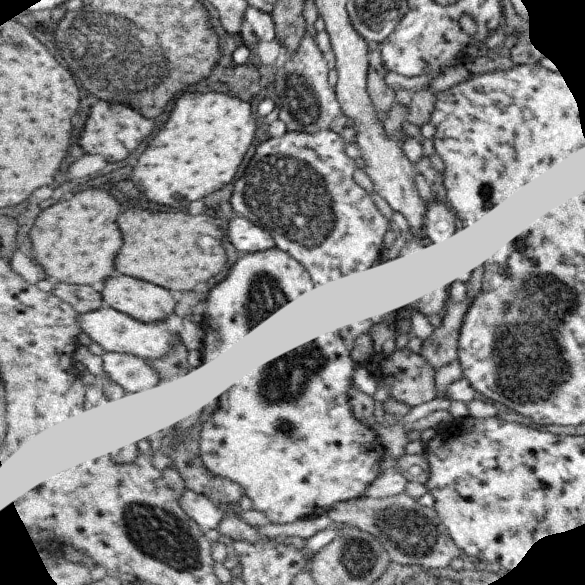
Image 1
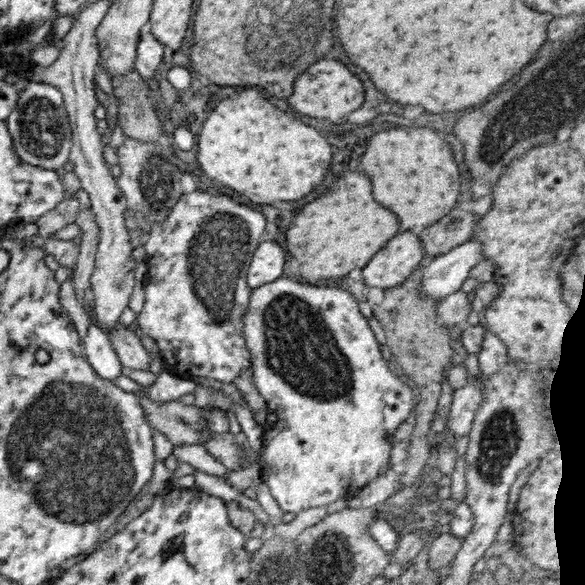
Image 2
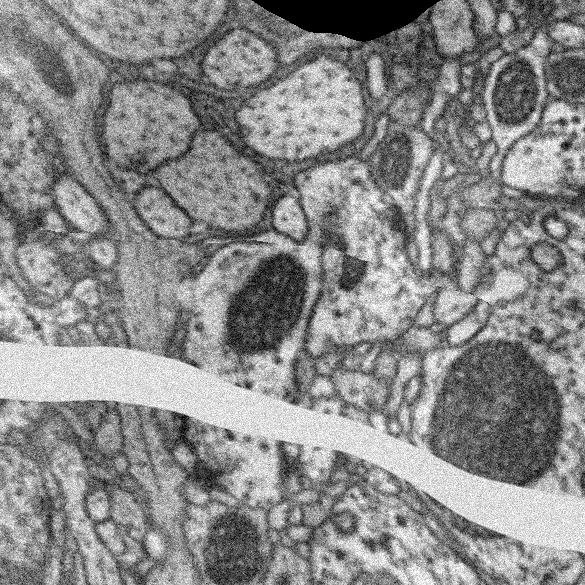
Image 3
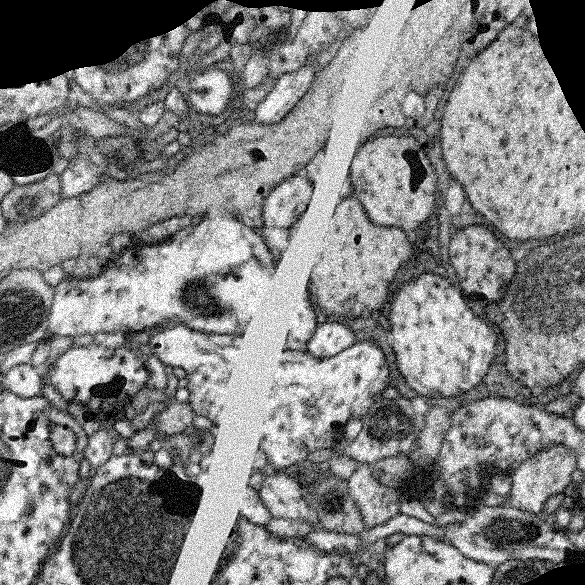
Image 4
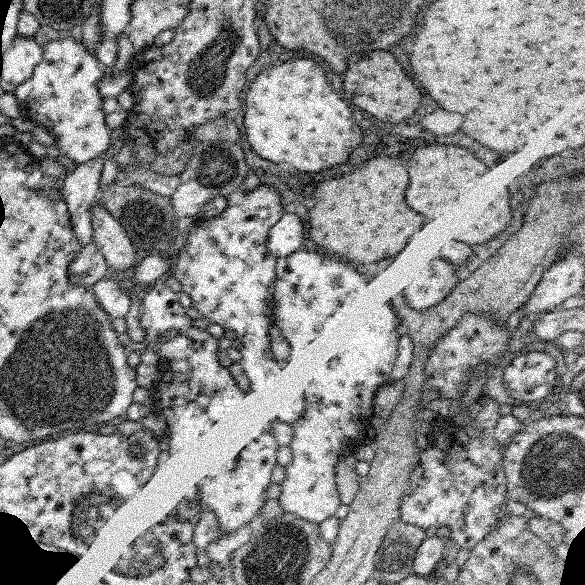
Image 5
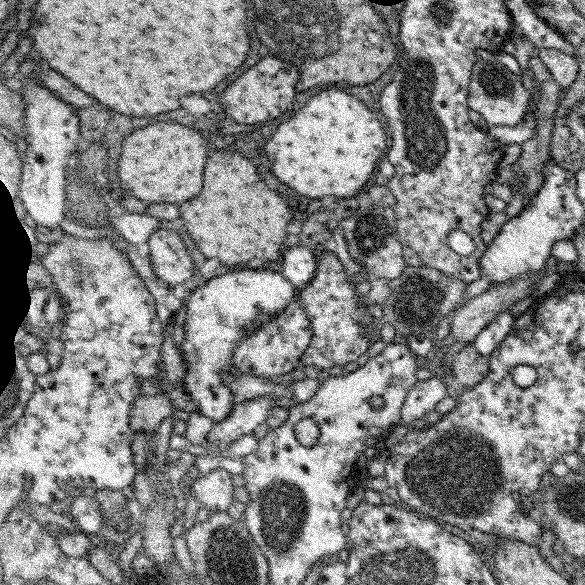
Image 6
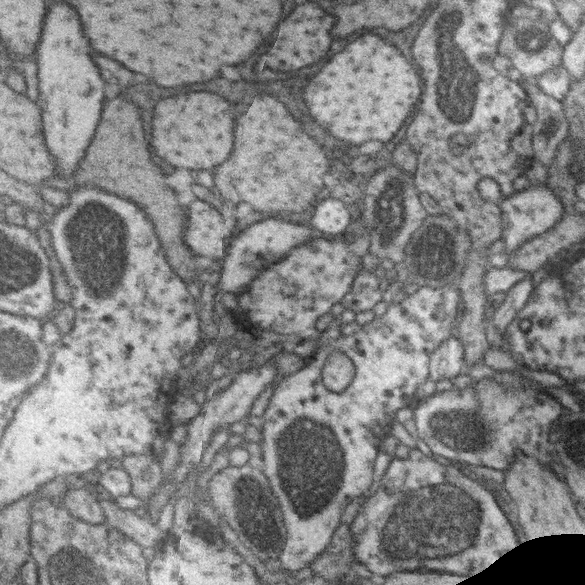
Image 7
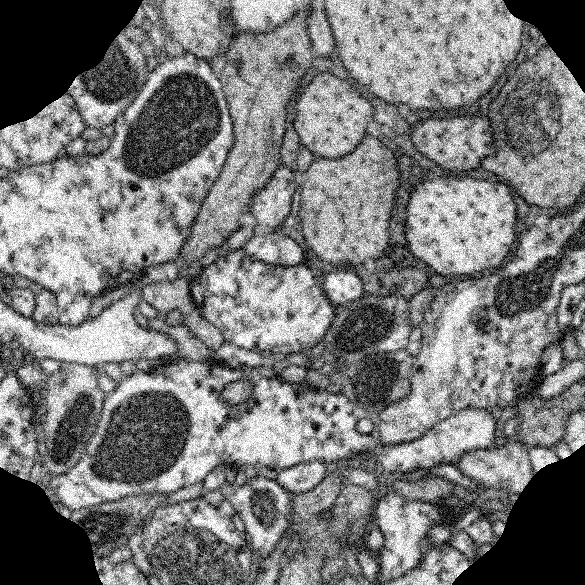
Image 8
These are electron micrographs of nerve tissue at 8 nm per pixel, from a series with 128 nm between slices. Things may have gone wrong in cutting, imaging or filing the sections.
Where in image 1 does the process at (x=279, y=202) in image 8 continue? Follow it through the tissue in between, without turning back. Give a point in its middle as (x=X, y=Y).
(x=135, y=297)

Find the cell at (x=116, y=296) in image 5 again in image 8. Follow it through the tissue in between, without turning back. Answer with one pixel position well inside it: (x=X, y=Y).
(x=304, y=478)

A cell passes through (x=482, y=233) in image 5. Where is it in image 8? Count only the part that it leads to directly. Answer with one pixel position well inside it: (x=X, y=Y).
(x=332, y=118)

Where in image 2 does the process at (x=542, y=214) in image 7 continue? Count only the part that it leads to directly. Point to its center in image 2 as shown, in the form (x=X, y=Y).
(x=12, y=192)

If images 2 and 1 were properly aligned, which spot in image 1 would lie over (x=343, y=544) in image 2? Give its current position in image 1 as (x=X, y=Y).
(x=343, y=545)

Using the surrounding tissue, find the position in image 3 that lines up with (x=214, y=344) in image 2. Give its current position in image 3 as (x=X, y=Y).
(x=357, y=303)

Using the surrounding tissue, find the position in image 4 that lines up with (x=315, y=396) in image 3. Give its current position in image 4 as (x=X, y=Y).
(x=131, y=357)

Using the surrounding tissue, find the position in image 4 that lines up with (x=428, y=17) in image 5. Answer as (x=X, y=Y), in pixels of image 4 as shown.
(x=560, y=240)

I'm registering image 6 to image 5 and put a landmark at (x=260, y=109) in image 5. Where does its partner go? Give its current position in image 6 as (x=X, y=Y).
(x=356, y=152)

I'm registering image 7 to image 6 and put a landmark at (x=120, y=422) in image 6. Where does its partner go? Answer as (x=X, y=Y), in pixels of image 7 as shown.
(x=141, y=391)

